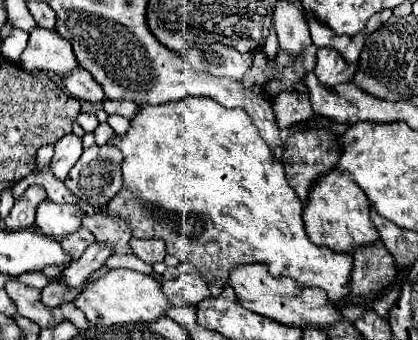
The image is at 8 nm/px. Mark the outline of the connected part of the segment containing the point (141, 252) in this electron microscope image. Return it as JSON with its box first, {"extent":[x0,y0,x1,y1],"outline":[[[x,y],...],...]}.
{"extent":[130,239,166,265],"outline":[[[130,239],[130,247],[134,255],[148,265],[160,263],[166,257],[166,245],[160,239]]]}

